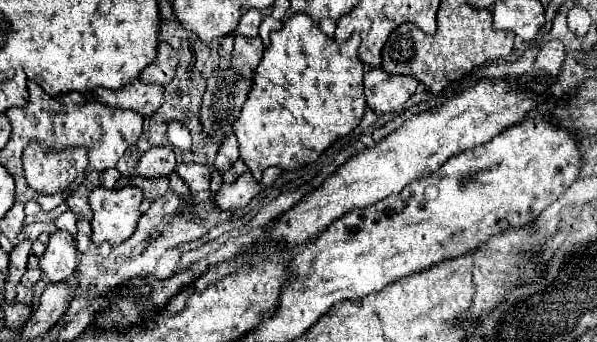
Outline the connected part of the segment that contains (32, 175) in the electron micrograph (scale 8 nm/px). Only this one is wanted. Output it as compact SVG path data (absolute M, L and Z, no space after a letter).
M29 142L23 168L27 184L37 194L57 194L87 170L87 154L85 150L41 150L39 142Z

